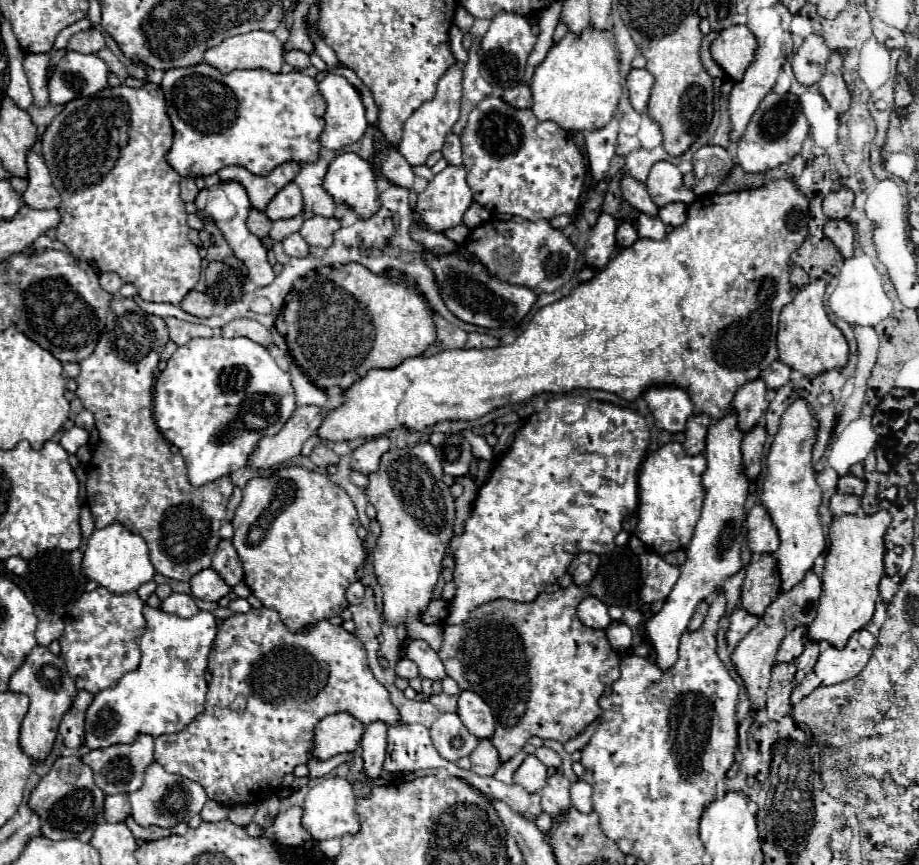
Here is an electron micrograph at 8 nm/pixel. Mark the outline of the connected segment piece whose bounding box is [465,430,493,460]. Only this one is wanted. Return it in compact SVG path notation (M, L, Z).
M465 430L465 432L467 432L469 444L473 446L473 455L479 460L493 460L493 448L485 442L485 438L473 434L471 430Z

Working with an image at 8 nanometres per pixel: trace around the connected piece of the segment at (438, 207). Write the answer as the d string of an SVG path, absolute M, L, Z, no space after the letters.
M447 166L419 194L417 212L433 232L443 232L463 222L463 212L473 202L463 166Z

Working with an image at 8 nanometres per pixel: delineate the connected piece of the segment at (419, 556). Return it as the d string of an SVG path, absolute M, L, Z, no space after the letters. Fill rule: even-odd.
M429 442L415 444L409 450L389 450L381 458L379 470L369 474L367 496L377 508L377 520L381 524L381 534L373 548L373 568L383 590L385 624L403 624L409 638L425 640L433 650L439 650L443 628L421 620L421 612L429 606L433 588L441 576L441 562L453 538L455 524L455 498L443 482L437 450Z

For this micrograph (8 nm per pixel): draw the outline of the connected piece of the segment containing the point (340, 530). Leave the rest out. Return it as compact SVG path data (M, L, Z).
M301 466L279 468L269 478L251 478L243 488L243 500L233 518L233 548L243 564L243 582L263 602L275 610L291 632L307 632L319 620L339 616L347 606L345 590L357 580L357 568L365 560L363 542L357 536L357 510L343 488L333 484L325 474Z

